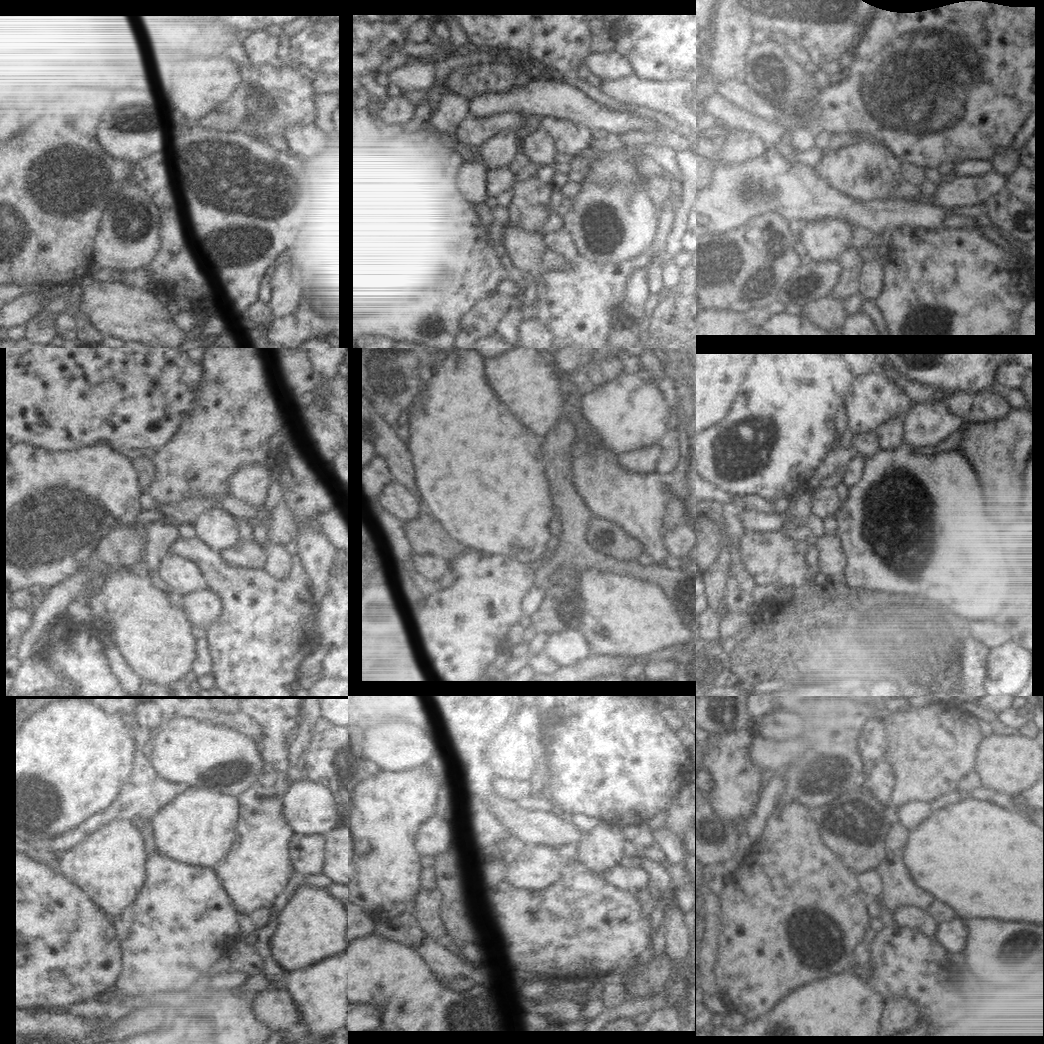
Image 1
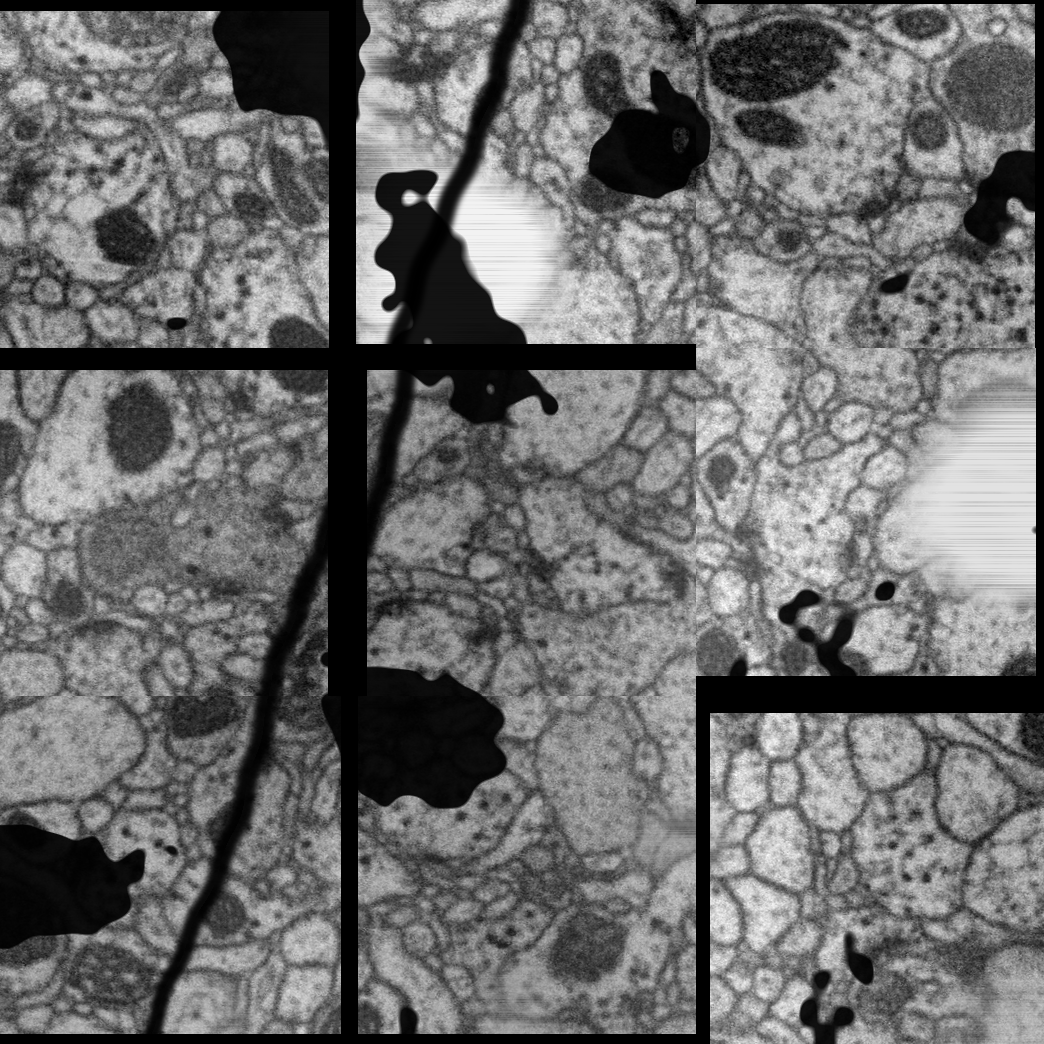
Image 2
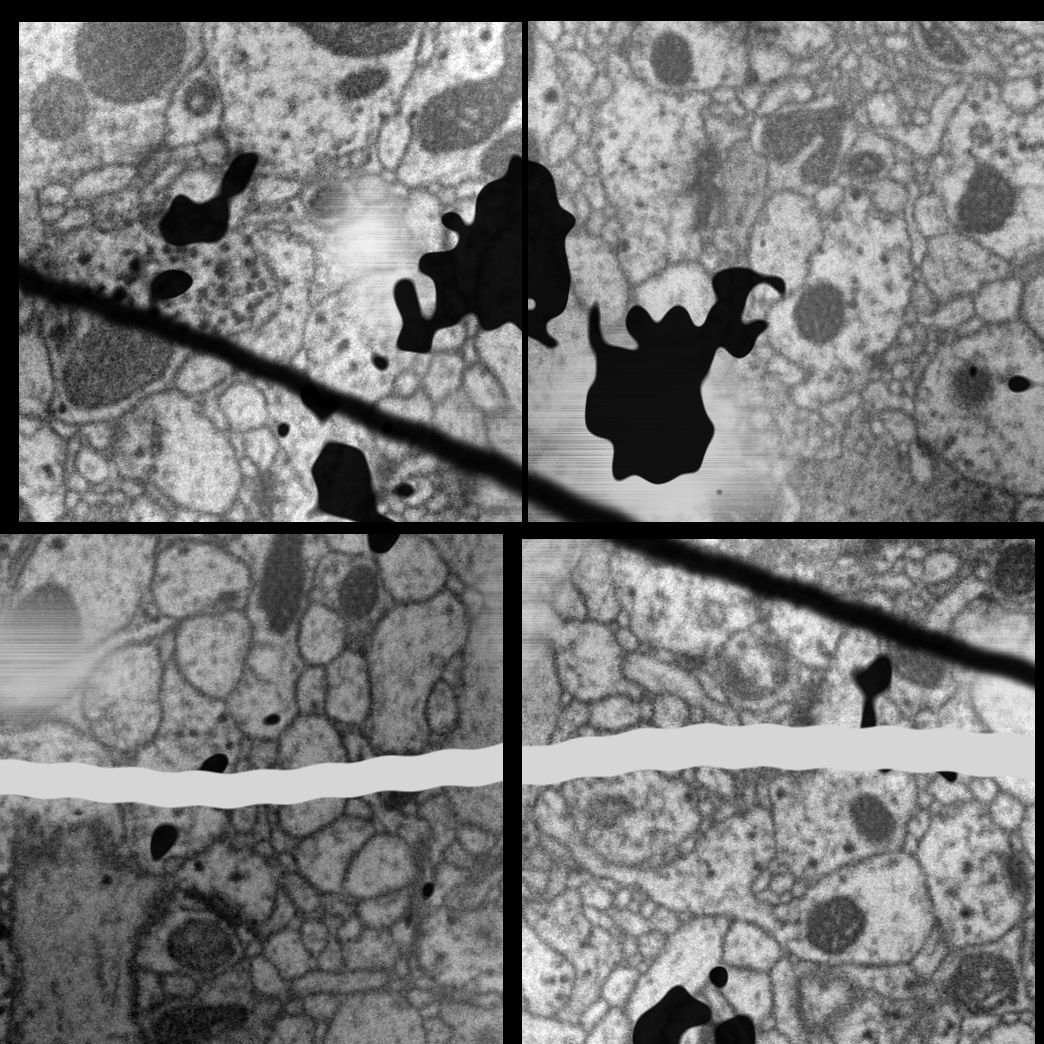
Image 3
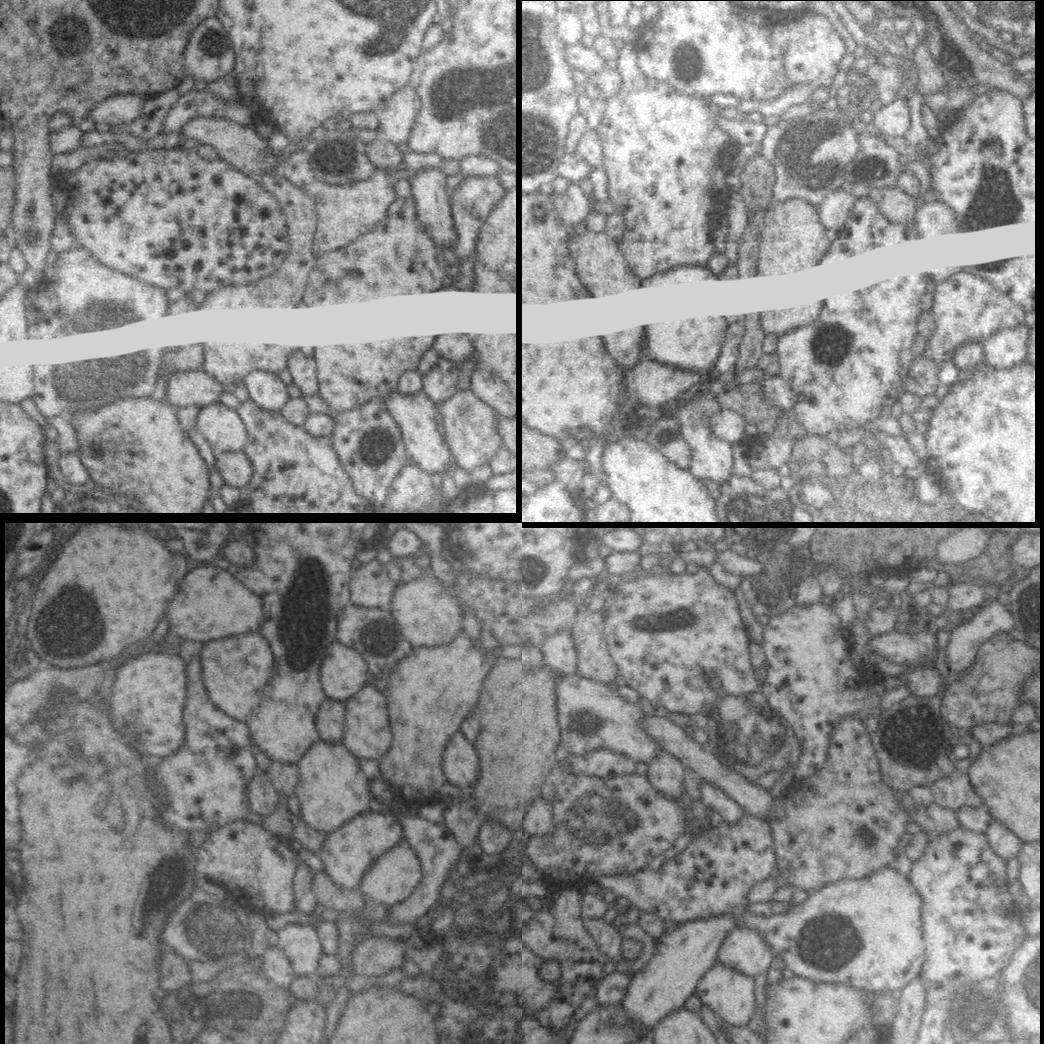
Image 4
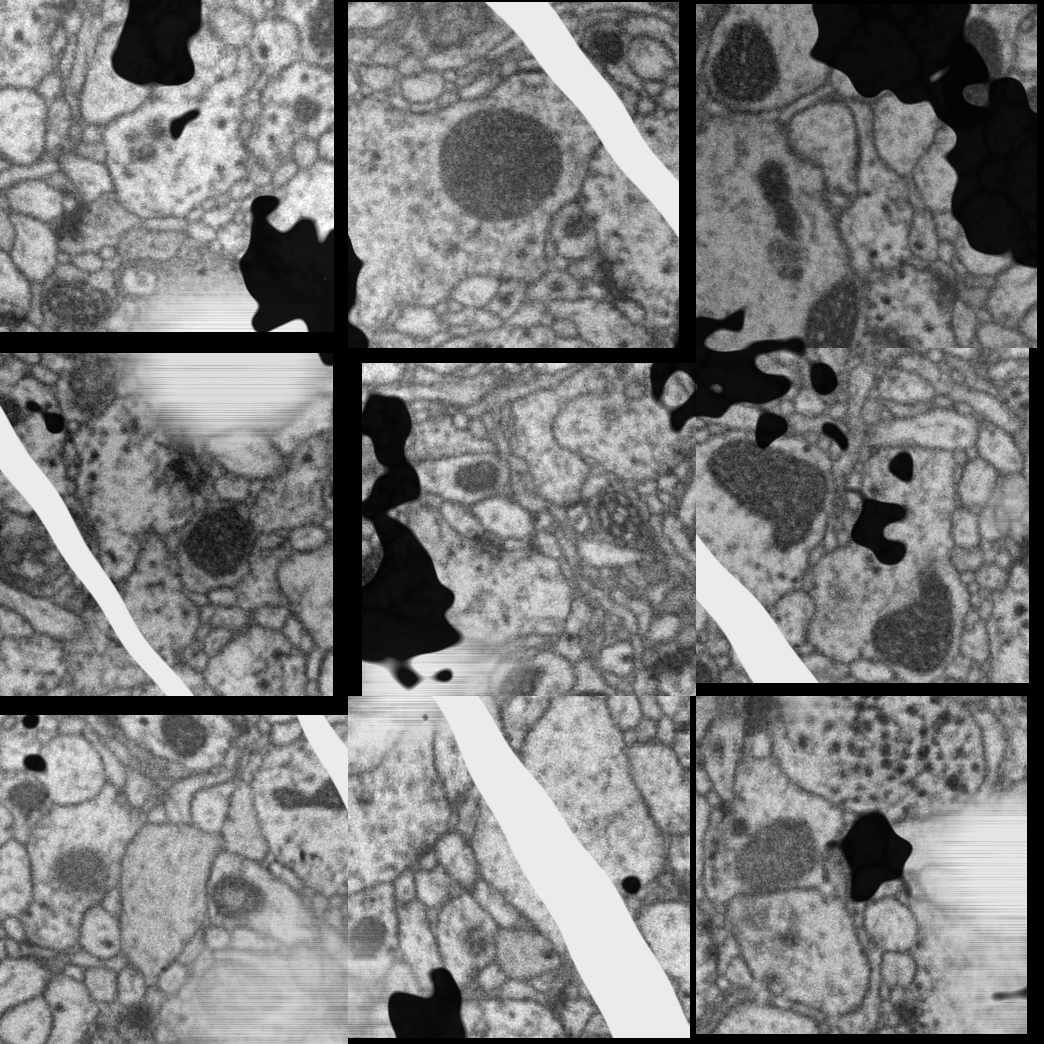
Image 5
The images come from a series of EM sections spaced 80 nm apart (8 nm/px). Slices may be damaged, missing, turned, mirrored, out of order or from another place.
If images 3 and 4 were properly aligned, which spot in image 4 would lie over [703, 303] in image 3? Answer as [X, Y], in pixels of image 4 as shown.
[713, 328]

